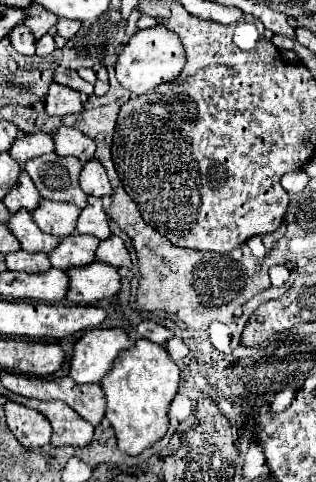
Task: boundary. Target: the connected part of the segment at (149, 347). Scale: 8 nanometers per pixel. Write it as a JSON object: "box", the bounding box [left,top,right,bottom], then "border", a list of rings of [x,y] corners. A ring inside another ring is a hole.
{"box":[100,340,178,456],"border":[[[136,340],[136,344],[128,350],[122,350],[114,362],[114,370],[110,370],[100,386],[104,390],[104,398],[106,398],[106,418],[112,424],[114,432],[116,432],[116,440],[118,440],[118,448],[124,454],[136,456],[140,454],[144,448],[148,448],[150,444],[154,444],[156,440],[160,440],[166,430],[168,430],[168,406],[172,402],[172,398],[178,392],[178,366],[174,362],[170,362],[168,352],[164,346],[154,344],[150,340]]]}

